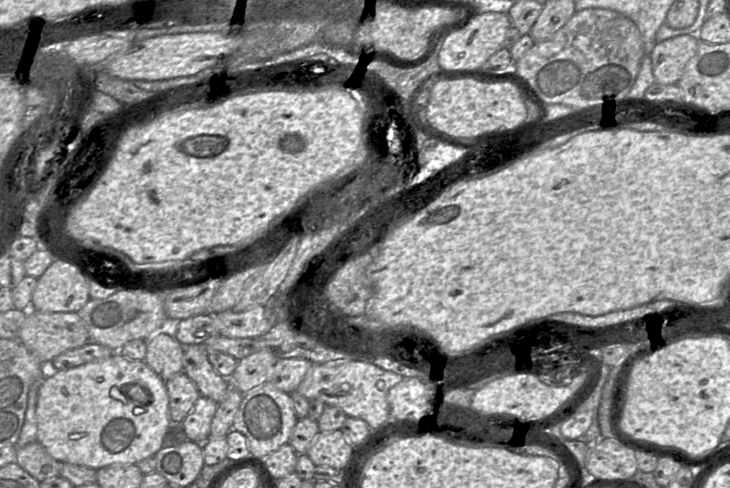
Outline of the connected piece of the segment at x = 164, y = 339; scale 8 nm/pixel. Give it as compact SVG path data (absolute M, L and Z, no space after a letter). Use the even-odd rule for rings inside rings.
M160 330L147 340L144 362L164 381L183 371L183 345L171 330Z

